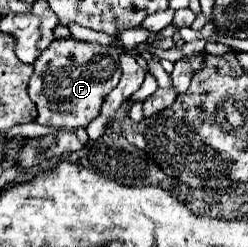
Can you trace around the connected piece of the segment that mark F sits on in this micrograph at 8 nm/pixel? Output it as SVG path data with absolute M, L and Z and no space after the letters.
M141 27L123 31L115 37L111 47L101 43L87 43L75 37L55 39L33 63L35 73L29 81L29 97L37 105L39 117L37 123L53 125L63 129L87 127L99 113L105 95L119 83L121 67L119 67L119 43L127 43L127 49L141 45L147 39L147 31Z

